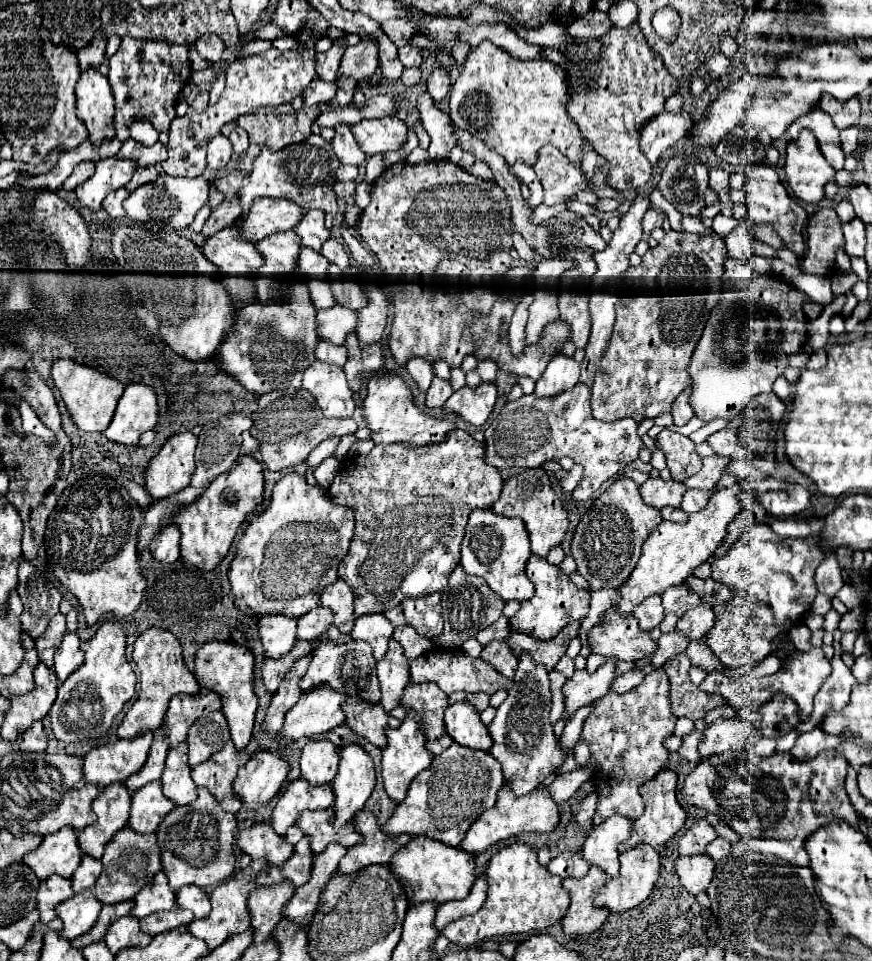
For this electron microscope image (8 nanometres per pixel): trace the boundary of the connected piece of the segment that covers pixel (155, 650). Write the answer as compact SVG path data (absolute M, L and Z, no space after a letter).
M148 628L142 636L138 636L132 652L132 660L138 670L138 696L130 710L126 712L122 724L118 726L118 738L134 738L144 732L152 732L160 728L164 712L168 708L168 702L176 694L190 694L196 696L200 692L198 680L192 672L188 672L184 660L182 660L182 646L180 642L160 628Z

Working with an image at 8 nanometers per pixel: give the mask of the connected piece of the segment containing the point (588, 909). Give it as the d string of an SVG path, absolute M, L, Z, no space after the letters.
M590 866L584 878L566 878L564 888L570 894L570 908L562 920L564 934L568 938L578 938L582 934L590 934L602 926L608 918L606 908L596 908L594 898L596 892L610 880L606 872L596 866Z

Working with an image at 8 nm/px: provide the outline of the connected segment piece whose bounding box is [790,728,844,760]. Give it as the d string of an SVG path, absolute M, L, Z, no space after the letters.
M814 728L796 738L796 744L790 750L790 754L794 756L794 760L810 760L810 758L818 756L822 750L836 748L842 742L844 742L842 736L828 736L820 728Z

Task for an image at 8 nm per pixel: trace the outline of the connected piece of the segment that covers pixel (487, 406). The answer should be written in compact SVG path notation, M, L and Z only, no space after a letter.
M484 382L476 390L466 386L454 392L444 404L444 414L454 414L478 428L488 420L490 412L494 410L494 404L496 404L496 386Z

